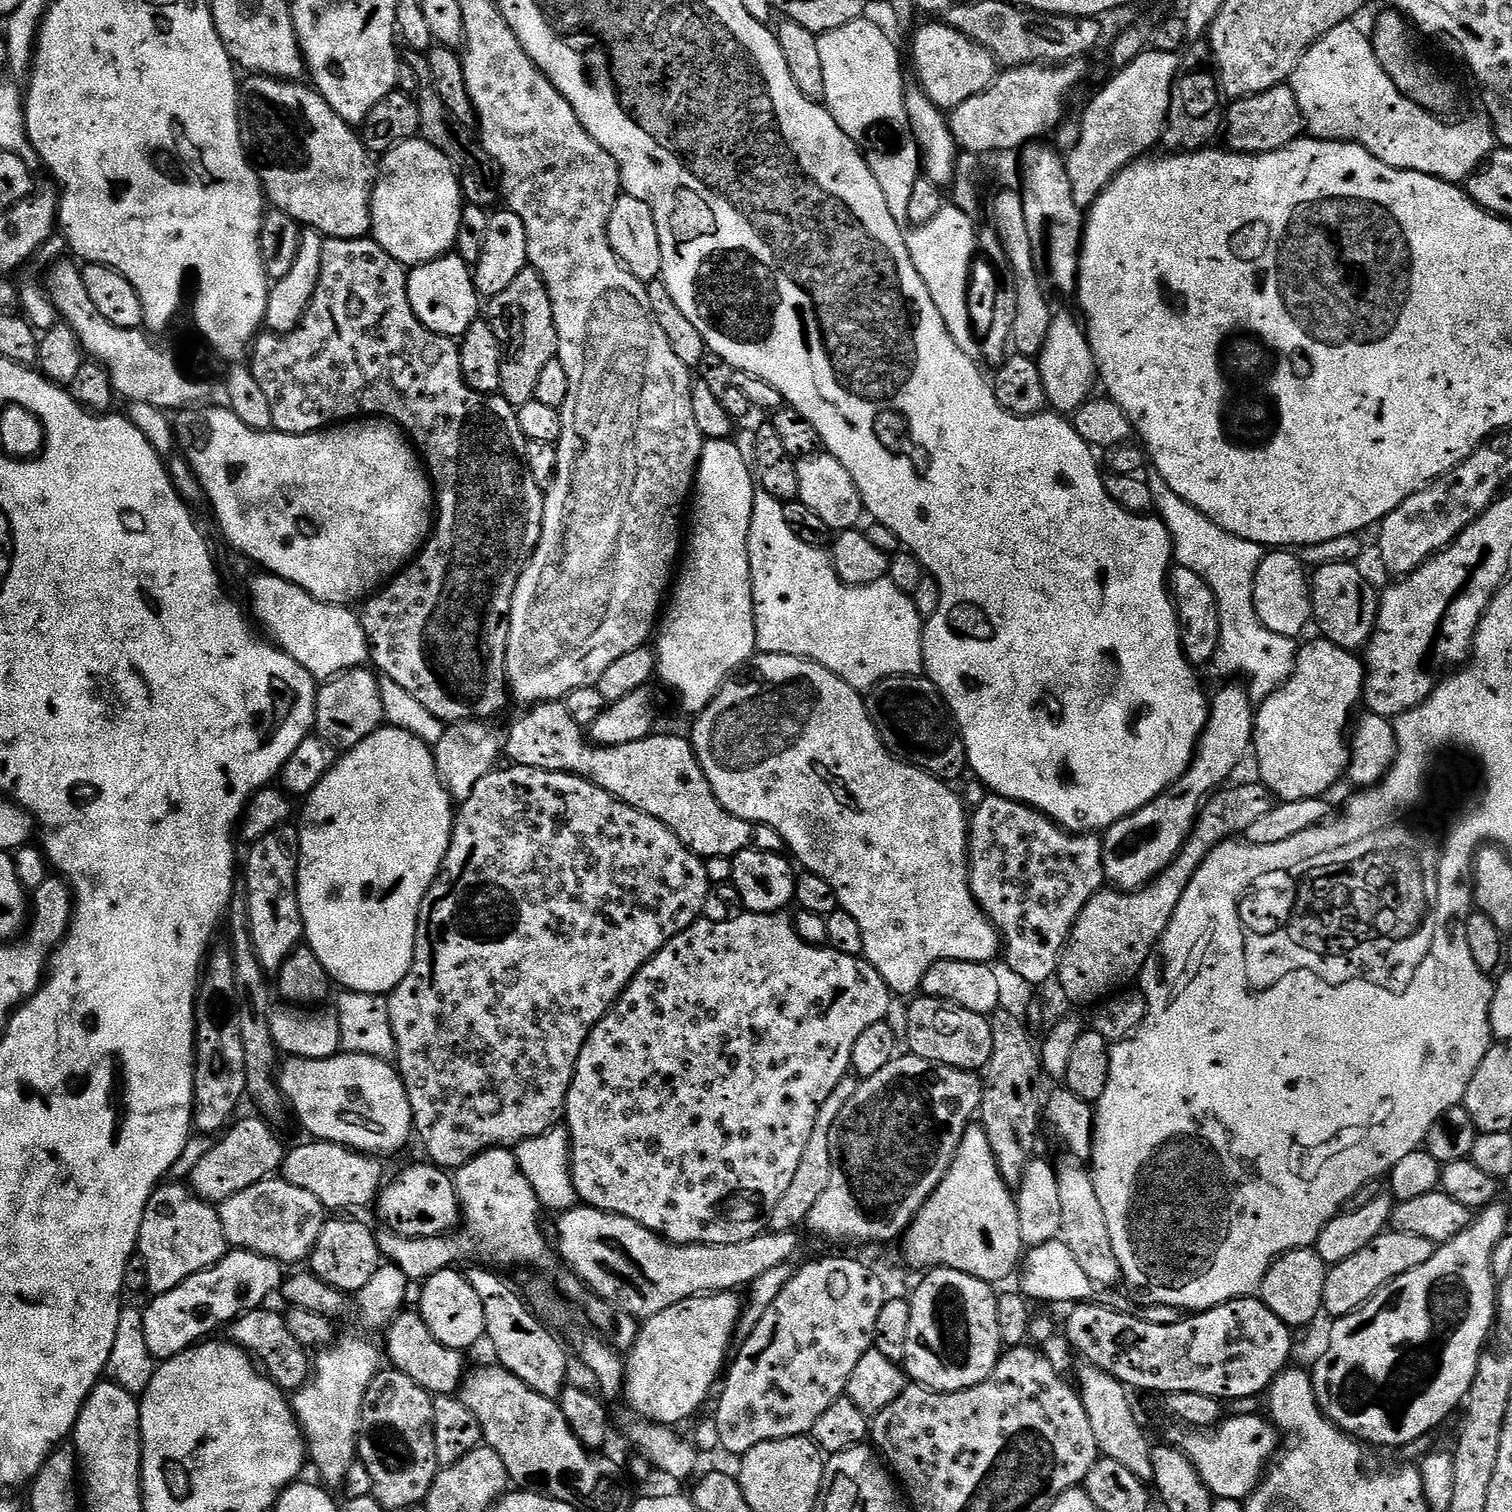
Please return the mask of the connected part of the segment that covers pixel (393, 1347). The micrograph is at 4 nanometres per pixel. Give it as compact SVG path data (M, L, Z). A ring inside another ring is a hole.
M409 1310L401 1311L399 1316L395 1316L391 1322L391 1324L387 1325L386 1333L388 1332L388 1337L385 1338L383 1347L386 1349L386 1360L388 1360L393 1369L397 1372L401 1372L402 1374L406 1374L406 1378L414 1378L414 1382L418 1382L418 1386L422 1386L424 1389L428 1391L433 1397L438 1396L451 1396L453 1394L459 1393L460 1385L464 1383L464 1377L466 1375L466 1367L464 1368L464 1356L465 1353L458 1348L451 1348L450 1346L442 1346L442 1342L438 1342L438 1338L434 1338L434 1334L430 1334L430 1326L426 1326L426 1322L421 1318L419 1311L412 1310L412 1312L408 1312Z

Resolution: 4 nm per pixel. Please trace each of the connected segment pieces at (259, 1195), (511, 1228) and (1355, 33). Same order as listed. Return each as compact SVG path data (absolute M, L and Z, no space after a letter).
M269 1178L250 1186L250 1190L242 1190L242 1194L234 1194L234 1198L219 1205L218 1211L222 1230L233 1249L245 1248L247 1252L278 1260L284 1266L311 1257L326 1223L324 1204L310 1190L290 1186L282 1178Z
M501 1146L479 1152L470 1158L468 1164L455 1169L454 1179L462 1213L459 1231L455 1235L421 1240L412 1240L387 1230L377 1231L380 1255L387 1263L397 1264L409 1281L423 1282L444 1268L452 1268L455 1260L500 1266L496 1264L540 1264L547 1258L550 1240L544 1237L544 1228L540 1225L542 1205L534 1186L530 1186L526 1174L522 1174L511 1147Z
M1356 22L1334 26L1320 40L1316 40L1302 54L1298 66L1294 66L1290 87L1304 115L1304 127L1309 137L1318 140L1347 140L1361 144L1374 158L1386 162L1386 166L1401 168L1407 172L1421 172L1439 180L1464 182L1491 157L1498 147L1491 123L1480 120L1464 120L1461 124L1447 124L1447 119L1428 112L1410 98L1406 98L1390 82L1390 74L1382 70L1382 62L1374 54L1369 33Z

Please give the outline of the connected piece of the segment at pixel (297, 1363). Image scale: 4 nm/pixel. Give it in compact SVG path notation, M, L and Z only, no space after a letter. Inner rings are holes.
M261 1306L254 1311L245 1312L239 1319L229 1325L229 1339L231 1343L255 1356L269 1379L275 1381L286 1392L295 1392L302 1385L308 1383L311 1376L312 1362L305 1347L290 1333L285 1315L270 1310L271 1307Z

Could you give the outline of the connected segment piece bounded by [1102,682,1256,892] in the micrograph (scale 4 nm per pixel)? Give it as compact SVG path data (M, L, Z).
M1228 682L1225 684L1228 685L1226 685L1225 688L1222 689L1216 697L1214 695L1211 697L1208 706L1208 721L1204 727L1203 734L1200 735L1200 743L1196 745L1196 753L1194 754L1194 758L1190 762L1190 766L1182 774L1182 778L1180 780L1174 781L1174 783L1172 783L1172 785L1158 798L1154 798L1149 804L1142 806L1138 811L1136 811L1134 814L1130 814L1124 820L1120 820L1118 823L1113 824L1111 828L1107 829L1107 831L1103 833L1102 839L1104 841L1104 853L1102 854L1102 862L1104 863L1104 879L1109 885L1111 885L1111 887L1121 892L1135 892L1143 888L1144 885L1150 883L1150 881L1156 879L1156 877L1160 876L1162 874L1162 870L1166 870L1166 866L1170 866L1176 861L1176 855L1182 850L1184 843L1188 841L1188 836L1190 833L1192 833L1192 827L1195 826L1196 820L1198 817L1200 817L1200 810L1203 808L1205 800L1207 800L1209 796L1213 795L1213 793L1215 793L1221 786L1227 785L1229 781L1231 781L1228 779L1230 779L1231 776L1235 774L1236 767L1238 767L1239 764L1247 758L1247 756L1249 759L1250 753L1254 748L1256 713L1254 711L1253 705L1250 703L1249 697L1246 695L1245 689L1241 687L1241 685L1240 688L1238 685L1236 685L1239 683Z

